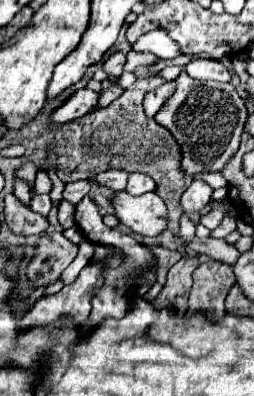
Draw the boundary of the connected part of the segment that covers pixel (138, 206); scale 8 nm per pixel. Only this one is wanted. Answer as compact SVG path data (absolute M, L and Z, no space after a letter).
M123 190L117 192L113 204L119 222L135 234L159 236L167 228L167 206L155 192L131 196Z

